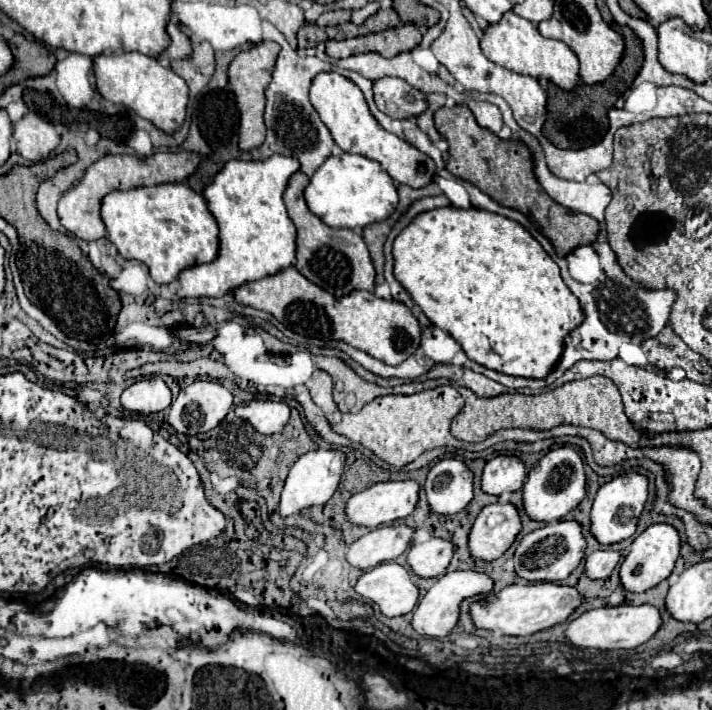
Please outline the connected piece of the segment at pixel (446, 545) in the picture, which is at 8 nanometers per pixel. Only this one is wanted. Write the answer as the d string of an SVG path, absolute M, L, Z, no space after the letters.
M431 537L425 543L411 545L407 553L407 563L417 577L429 579L429 577L443 575L451 557L453 557L451 543L439 537Z

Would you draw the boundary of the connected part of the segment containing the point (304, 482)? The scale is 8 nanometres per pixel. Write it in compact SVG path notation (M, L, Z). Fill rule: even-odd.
M317 449L317 451L309 451L303 457L299 457L299 461L291 467L291 471L285 479L285 487L281 491L281 501L279 501L279 515L289 517L289 515L301 513L307 507L327 503L339 485L343 465L345 465L345 453L333 451L333 449L329 449L329 451Z

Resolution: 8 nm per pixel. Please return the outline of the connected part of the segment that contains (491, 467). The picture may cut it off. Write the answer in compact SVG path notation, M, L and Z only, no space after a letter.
M497 455L487 461L481 475L481 489L487 495L499 497L501 493L513 493L523 487L527 473L525 465L519 457L513 455Z

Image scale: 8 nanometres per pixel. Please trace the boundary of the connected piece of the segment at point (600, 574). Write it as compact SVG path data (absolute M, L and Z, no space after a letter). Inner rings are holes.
M599 549L591 553L585 561L585 573L589 579L605 579L611 575L615 565L619 563L621 553L613 549Z

